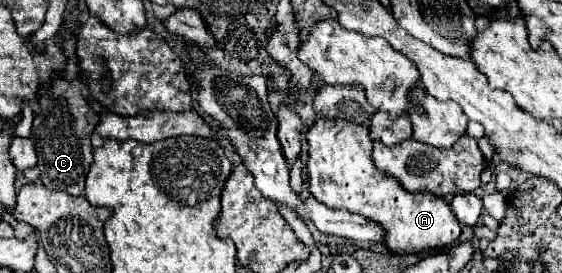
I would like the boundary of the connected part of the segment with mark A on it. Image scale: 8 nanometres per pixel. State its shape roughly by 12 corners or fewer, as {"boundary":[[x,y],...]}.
{"boundary":[[317,115],[311,195],[381,223],[391,251],[459,239],[445,199],[377,171],[369,127]]}

